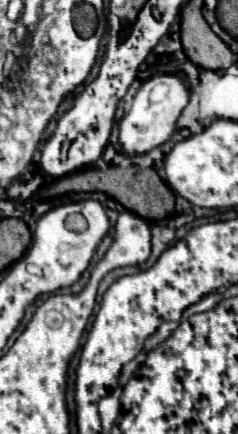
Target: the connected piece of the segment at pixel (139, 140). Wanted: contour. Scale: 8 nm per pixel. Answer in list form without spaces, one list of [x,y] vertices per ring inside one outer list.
[[[161,74],[157,78],[149,78],[147,82],[143,82],[133,98],[131,110],[118,124],[121,153],[126,156],[134,155],[132,153],[145,154],[161,146],[163,142],[171,140],[177,118],[181,110],[187,106],[187,100],[189,100],[189,90],[185,88],[181,76]]]

